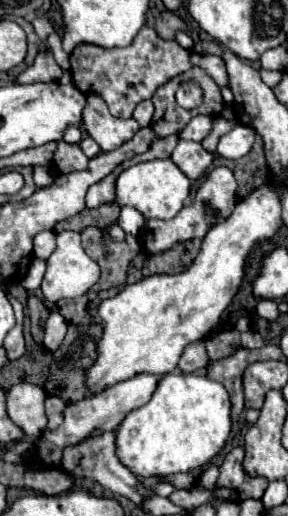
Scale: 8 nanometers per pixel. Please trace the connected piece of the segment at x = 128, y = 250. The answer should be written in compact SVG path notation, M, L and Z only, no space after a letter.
M88 228L82 232L82 246L84 246L84 252L94 260L98 262L100 266L100 276L102 276L102 282L110 282L110 286L120 286L126 282L126 270L128 270L128 264L134 260L134 256L140 252L140 244L136 242L134 236L126 236L124 242L114 242L110 236L104 236L100 228Z

